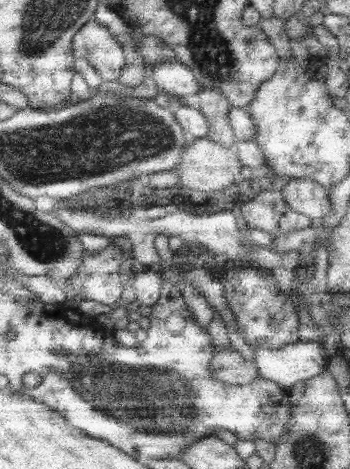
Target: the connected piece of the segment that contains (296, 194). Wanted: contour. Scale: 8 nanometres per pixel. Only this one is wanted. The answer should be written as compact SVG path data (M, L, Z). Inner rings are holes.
M293 179L282 190L283 199L292 210L310 217L311 220L331 215L329 190L309 179Z

